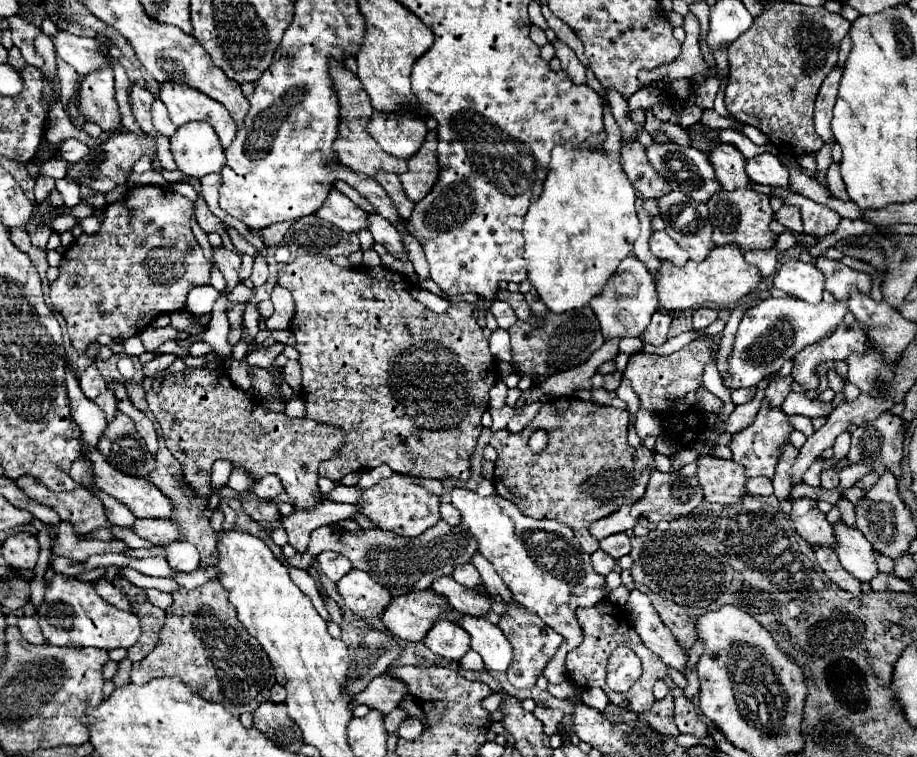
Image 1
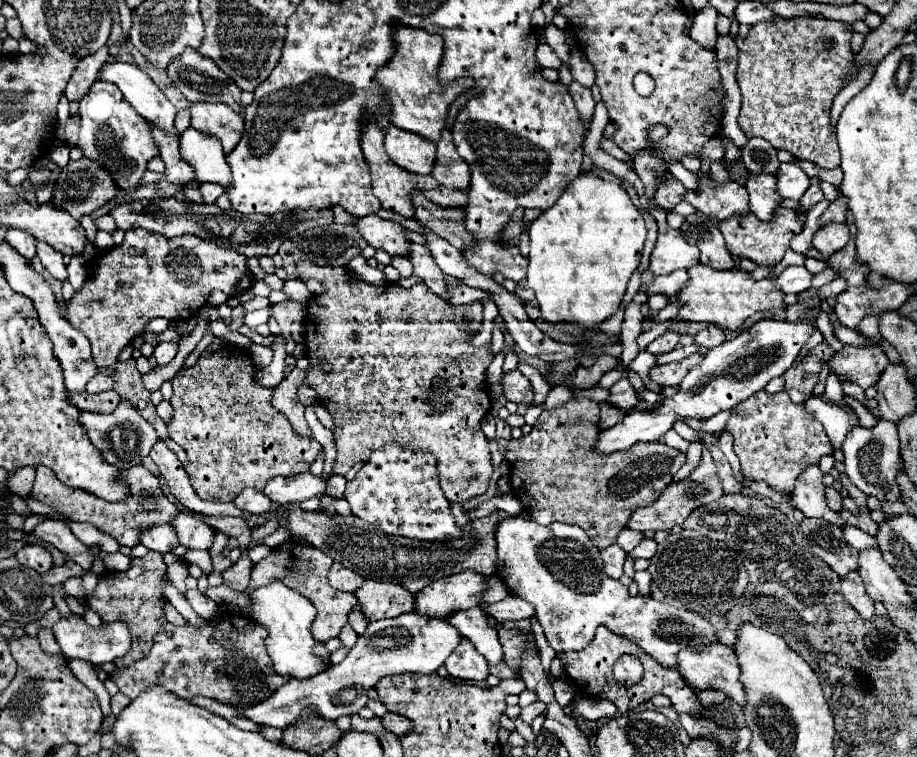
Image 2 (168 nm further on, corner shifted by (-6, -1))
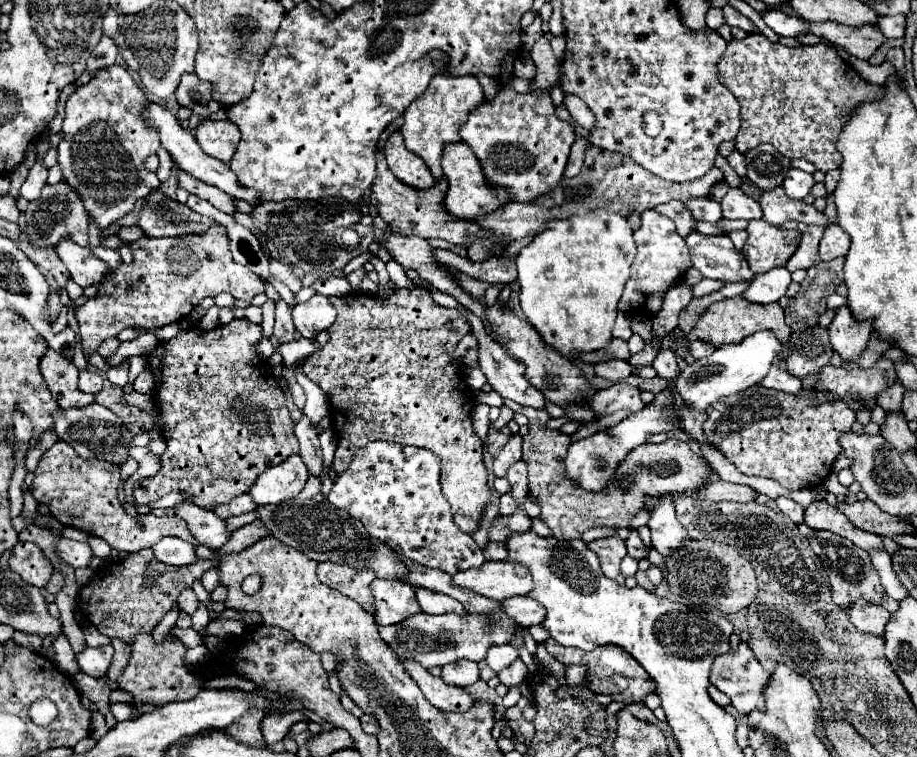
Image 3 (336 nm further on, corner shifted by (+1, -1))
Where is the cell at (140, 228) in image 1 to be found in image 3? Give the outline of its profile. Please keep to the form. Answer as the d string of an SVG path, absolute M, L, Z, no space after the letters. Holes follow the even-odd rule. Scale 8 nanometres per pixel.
M214 223L204 235L182 235L182 237L170 237L170 239L142 237L132 243L132 255L134 255L134 261L130 265L122 263L120 267L116 267L114 277L110 277L110 281L104 281L100 285L100 291L96 297L88 299L82 307L76 307L76 321L80 327L84 351L96 351L104 339L116 337L126 327L154 329L154 327L164 327L168 323L176 323L188 317L204 297L230 293L236 299L250 301L254 295L264 293L266 289L264 279L260 279L248 267L232 259L232 253L228 247L228 233L226 233L226 227L220 223Z

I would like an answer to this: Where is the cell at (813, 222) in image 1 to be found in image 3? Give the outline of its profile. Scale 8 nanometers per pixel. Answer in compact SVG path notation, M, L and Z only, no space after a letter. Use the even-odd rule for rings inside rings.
M830 225L820 241L820 259L832 261L836 257L844 257L848 249L850 249L850 237L846 235L846 231L842 231L838 225Z

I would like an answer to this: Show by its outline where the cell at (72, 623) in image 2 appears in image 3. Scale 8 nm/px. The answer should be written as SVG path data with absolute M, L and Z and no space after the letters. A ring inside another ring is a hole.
M106 645L106 647L86 647L78 657L78 665L80 669L90 675L90 677L104 677L110 663L114 657L114 647Z

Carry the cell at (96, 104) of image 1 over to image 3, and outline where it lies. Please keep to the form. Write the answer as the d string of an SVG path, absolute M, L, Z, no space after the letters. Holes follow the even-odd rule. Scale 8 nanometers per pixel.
M120 65L104 67L100 69L98 77L90 79L90 83L78 87L66 101L66 117L62 125L62 141L56 147L58 153L58 165L62 169L62 181L66 181L84 203L84 209L88 217L94 221L94 225L104 231L112 223L120 221L126 213L130 213L138 199L150 195L160 187L160 181L156 173L144 169L144 159L160 147L158 133L154 127L148 127L144 123L142 109L146 105L146 93L142 87L128 75L128 71Z

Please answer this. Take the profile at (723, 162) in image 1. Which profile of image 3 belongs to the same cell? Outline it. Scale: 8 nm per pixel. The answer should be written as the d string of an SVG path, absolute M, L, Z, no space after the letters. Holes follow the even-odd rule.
M782 187L764 191L760 197L760 205L764 211L764 219L770 225L782 225L784 221L792 219L806 225L820 225L820 227L830 225L826 215L818 211L812 203L806 203L804 199L790 199Z

